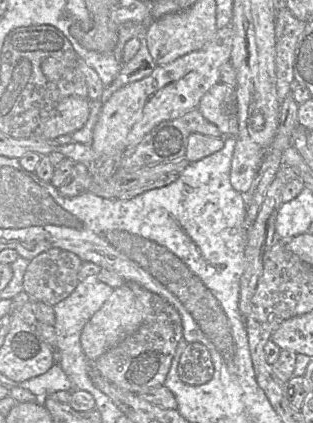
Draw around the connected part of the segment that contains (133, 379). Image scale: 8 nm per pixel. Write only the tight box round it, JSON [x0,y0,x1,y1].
[91,283,183,396]

